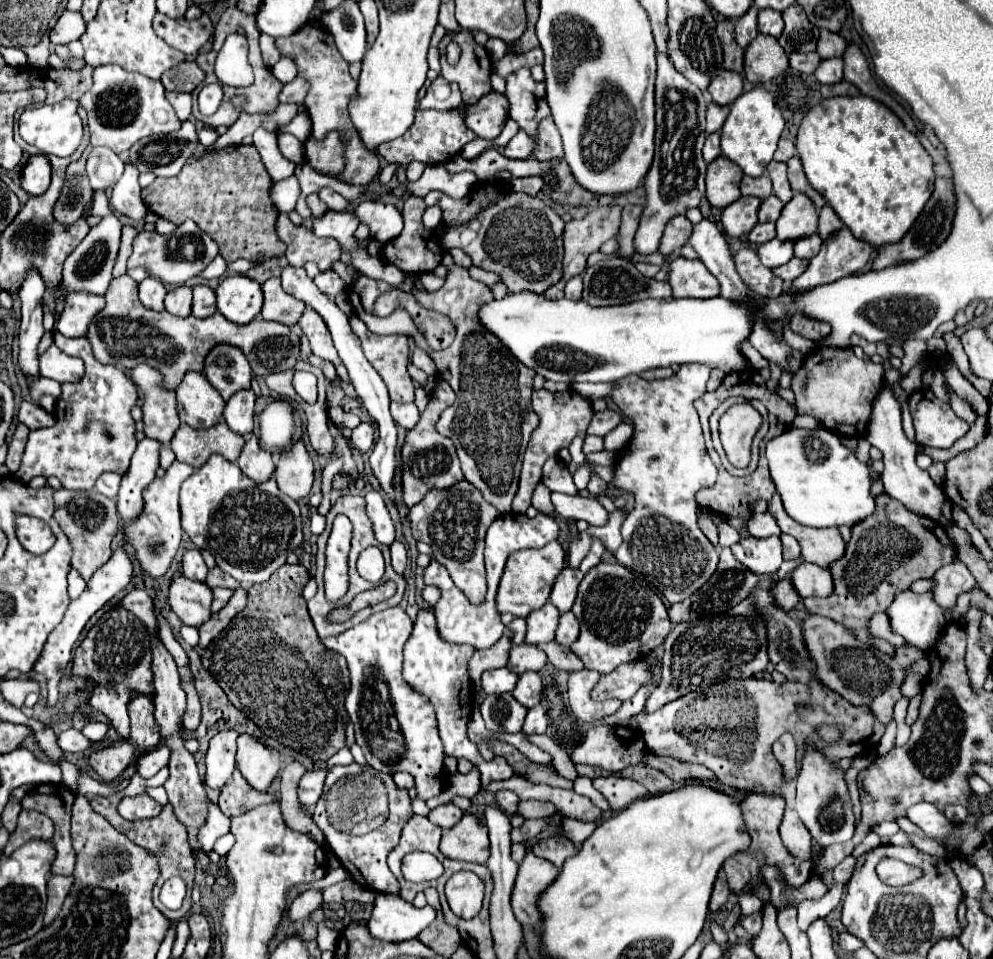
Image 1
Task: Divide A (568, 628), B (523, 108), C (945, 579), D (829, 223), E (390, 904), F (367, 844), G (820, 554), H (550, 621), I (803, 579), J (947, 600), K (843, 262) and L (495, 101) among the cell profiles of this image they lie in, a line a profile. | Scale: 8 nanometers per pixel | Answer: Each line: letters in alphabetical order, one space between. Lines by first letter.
A
B
C J
D
E
F
G
H
I
K
L

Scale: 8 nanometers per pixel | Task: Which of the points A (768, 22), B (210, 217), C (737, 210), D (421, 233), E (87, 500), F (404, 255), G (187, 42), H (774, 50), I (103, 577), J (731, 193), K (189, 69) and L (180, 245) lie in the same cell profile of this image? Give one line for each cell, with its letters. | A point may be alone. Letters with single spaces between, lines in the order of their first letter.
A
B
C
D F
E
G
H
I
J
K
L

